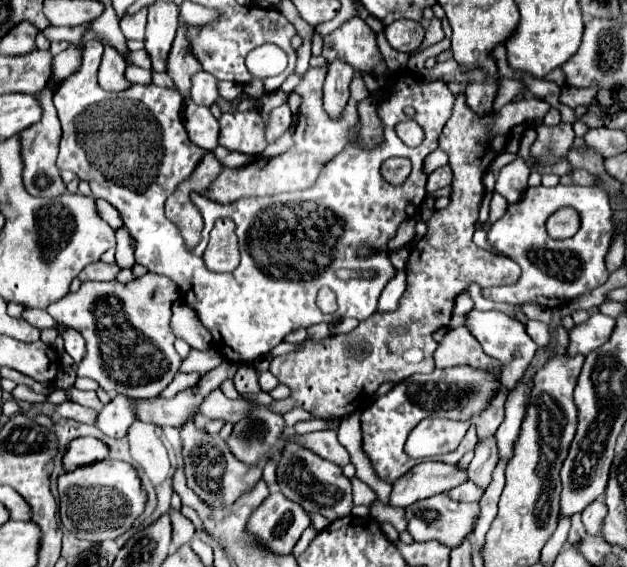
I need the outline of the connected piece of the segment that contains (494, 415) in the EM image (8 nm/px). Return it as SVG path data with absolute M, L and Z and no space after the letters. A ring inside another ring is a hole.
M499 384L497 392L493 394L493 400L489 400L489 408L485 408L485 412L479 412L477 416L473 416L471 424L477 428L477 436L479 440L485 436L491 436L495 434L495 430L499 428L501 420L503 420L503 404L505 404L505 398L507 398L507 392L505 392L505 386Z

